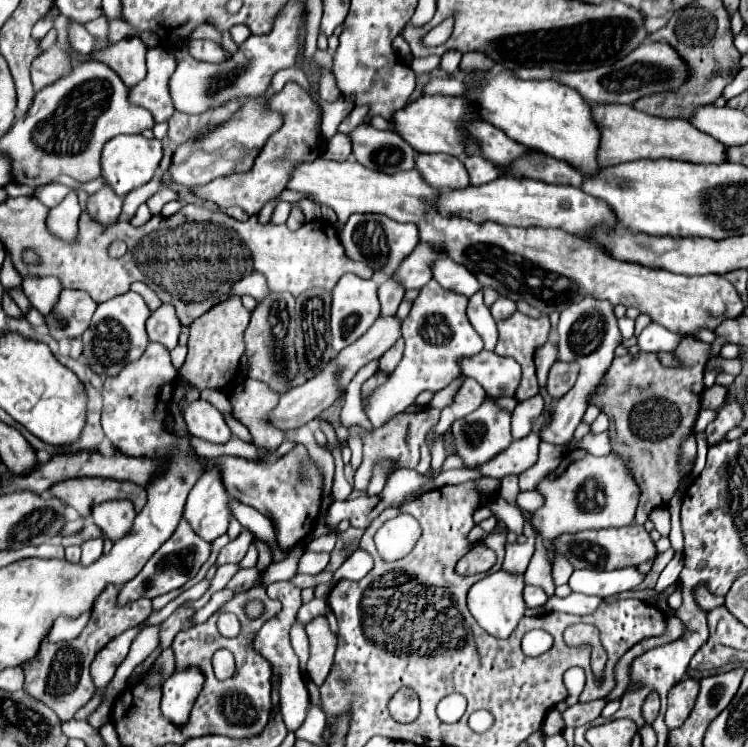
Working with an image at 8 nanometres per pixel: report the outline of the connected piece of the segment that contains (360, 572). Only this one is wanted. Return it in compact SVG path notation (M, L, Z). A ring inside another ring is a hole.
M355 549L347 559L345 563L333 573L335 581L341 581L341 579L349 579L349 581L359 581L363 579L369 571L373 569L373 557L365 551L365 549Z

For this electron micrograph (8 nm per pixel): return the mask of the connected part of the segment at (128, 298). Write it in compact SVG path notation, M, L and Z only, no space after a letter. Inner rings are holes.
M133 291L101 303L93 315L89 329L81 337L83 357L91 363L91 371L95 371L101 377L113 377L129 361L137 361L137 357L141 357L141 353L149 345L147 331L145 331L145 321L149 319L149 315L151 315L151 311L149 311L147 303L143 301L141 295L137 295Z

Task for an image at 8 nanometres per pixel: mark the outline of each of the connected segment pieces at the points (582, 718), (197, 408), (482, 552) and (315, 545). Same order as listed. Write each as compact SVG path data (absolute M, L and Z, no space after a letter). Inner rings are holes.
M605 699L601 701L593 701L593 703L575 703L573 707L567 707L563 711L563 719L567 727L579 727L585 723L591 723L593 719L597 719L603 711L603 707L607 705Z
M179 399L175 401L185 415L185 423L187 429L193 437L203 439L203 441L211 441L211 443L227 443L231 437L231 429L227 427L223 415L207 401L197 399L197 401L187 401L187 399Z
M475 545L455 567L459 575L475 575L485 573L495 565L495 553L483 545Z
M325 535L325 537L319 537L319 539L313 539L309 545L307 545L307 551L331 551L335 547L335 535Z

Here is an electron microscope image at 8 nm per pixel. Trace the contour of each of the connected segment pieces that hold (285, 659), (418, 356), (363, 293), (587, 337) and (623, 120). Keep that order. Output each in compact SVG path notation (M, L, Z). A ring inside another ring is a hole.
M271 583L267 587L267 595L271 599L279 599L283 603L283 609L259 629L259 633L255 635L253 647L259 655L263 655L269 661L269 665L273 669L271 681L279 681L279 711L281 711L281 717L283 717L287 729L297 731L301 727L301 723L305 721L307 707L309 707L309 691L307 691L301 671L299 671L299 659L289 643L289 627L295 621L295 615L301 607L301 589L297 589L293 583Z
M429 281L421 289L419 297L413 301L411 313L403 321L403 359L397 369L389 375L389 381L377 387L367 397L365 413L373 427L381 427L385 421L389 421L389 417L411 407L421 391L439 391L449 385L459 375L457 359L471 357L483 349L481 337L467 319L467 303L469 299L465 295L447 291L437 285L437 281Z
M343 275L333 289L331 305L331 333L333 333L333 351L339 353L353 341L357 341L379 317L381 307L377 299L377 283L373 279L361 279L357 275Z
M583 297L579 303L573 303L561 311L559 345L557 345L559 361L577 363L579 373L577 373L577 381L571 387L571 391L555 403L553 413L551 413L553 419L541 433L543 441L555 443L555 445L565 445L573 437L573 431L581 423L583 413L589 407L589 401L591 401L593 393L597 391L601 377L605 377L605 373L609 371L609 365L615 357L615 347L621 341L623 341L623 337L617 327L617 317L613 313L613 305L609 301L601 301L595 297Z
M593 105L593 119L599 127L599 169L607 169L611 165L619 165L625 161L639 159L681 159L689 163L723 163L725 161L725 145L715 141L713 137L697 131L685 119L663 119L655 115L647 115L637 111L633 105Z

